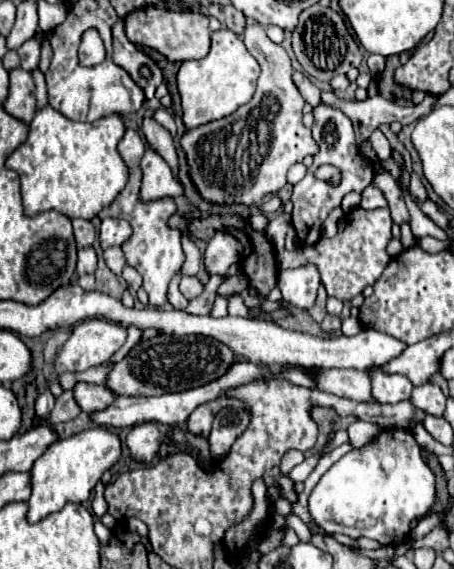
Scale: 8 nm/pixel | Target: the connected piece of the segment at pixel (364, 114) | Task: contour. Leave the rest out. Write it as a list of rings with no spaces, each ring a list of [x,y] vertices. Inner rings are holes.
[[[321,91],[321,101],[325,105],[331,105],[335,109],[341,109],[355,127],[355,137],[357,141],[365,141],[369,139],[369,135],[381,125],[381,123],[393,123],[399,121],[403,125],[415,121],[417,117],[423,117],[431,111],[431,105],[437,97],[427,95],[425,101],[421,105],[399,105],[395,101],[387,101],[381,95],[375,97],[367,97],[365,101],[349,101],[339,97],[335,91]]]

